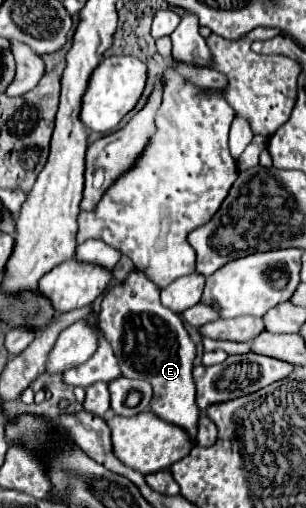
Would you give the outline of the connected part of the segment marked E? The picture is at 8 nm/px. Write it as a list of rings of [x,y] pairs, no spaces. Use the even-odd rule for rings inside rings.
[[[139,269],[131,271],[125,283],[105,293],[97,319],[99,329],[115,351],[121,373],[129,379],[145,379],[153,385],[149,409],[161,419],[187,429],[189,435],[195,437],[199,419],[191,377],[195,345],[189,339],[181,317],[161,305],[159,287],[155,287]]]

